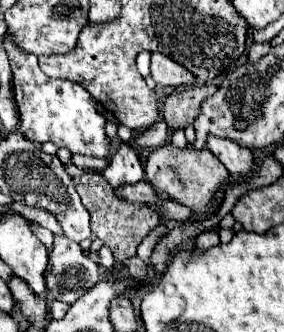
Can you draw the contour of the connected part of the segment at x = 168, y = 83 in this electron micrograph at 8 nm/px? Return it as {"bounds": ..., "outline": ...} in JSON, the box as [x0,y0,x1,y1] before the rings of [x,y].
{"bounds":[152,53,194,87],"outline":[[[152,53],[152,79],[162,85],[162,87],[178,87],[178,85],[188,85],[194,83],[194,75],[182,67],[180,63],[176,63],[174,59],[166,57],[164,53]]]}

